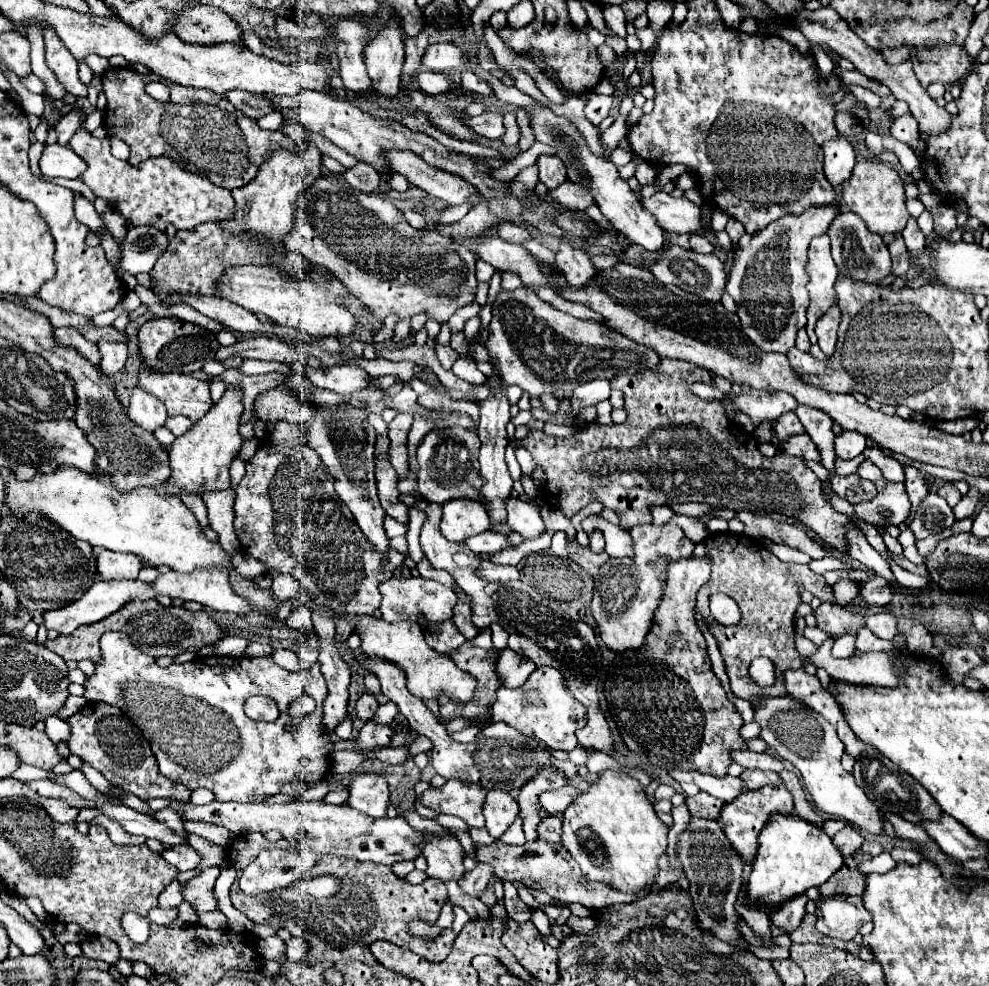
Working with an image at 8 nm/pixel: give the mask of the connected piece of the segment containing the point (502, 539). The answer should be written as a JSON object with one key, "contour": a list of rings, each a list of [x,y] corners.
{"contour":[[[486,531],[482,535],[466,539],[462,545],[466,549],[470,549],[472,553],[496,553],[496,551],[508,547],[508,541],[506,541],[506,535],[498,535],[498,533]]]}

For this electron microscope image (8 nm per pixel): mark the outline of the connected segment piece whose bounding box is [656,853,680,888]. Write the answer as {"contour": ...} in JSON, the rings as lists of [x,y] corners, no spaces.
{"contour":[[[666,853],[662,854],[662,857],[659,858],[658,864],[660,872],[656,879],[657,886],[662,888],[666,885],[676,884],[680,878],[680,872],[672,872],[672,865],[670,865],[668,855]]]}

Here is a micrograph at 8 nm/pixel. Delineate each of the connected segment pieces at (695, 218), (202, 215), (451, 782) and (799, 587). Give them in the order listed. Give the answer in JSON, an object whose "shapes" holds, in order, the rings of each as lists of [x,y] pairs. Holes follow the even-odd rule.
{"shapes":[[[[656,193],[652,197],[642,199],[644,209],[648,209],[654,217],[656,223],[664,231],[674,231],[674,233],[702,233],[700,229],[700,207],[688,201],[686,197],[674,199],[668,193]]],[[[84,127],[74,133],[70,147],[88,165],[82,181],[92,189],[96,197],[106,199],[114,209],[118,209],[132,227],[150,225],[164,231],[166,225],[172,223],[176,229],[194,229],[198,223],[230,219],[234,213],[234,199],[228,189],[182,169],[168,157],[152,157],[134,167],[128,161],[120,161],[110,155],[108,137],[96,139],[86,133]]],[[[448,779],[442,787],[426,789],[418,799],[436,813],[450,813],[464,819],[468,827],[484,829],[482,807],[486,793],[482,787],[468,787],[468,783],[460,783],[460,779]]],[[[714,533],[706,539],[708,547],[708,561],[712,563],[714,577],[708,585],[704,585],[698,591],[696,601],[696,613],[702,617],[706,629],[714,635],[718,641],[720,655],[726,665],[726,673],[730,679],[730,689],[736,697],[746,699],[748,703],[762,705],[764,699],[772,697],[770,689],[758,687],[750,675],[748,667],[754,657],[768,657],[776,665],[776,683],[784,685],[784,671],[788,669],[802,669],[802,659],[794,647],[794,615],[800,605],[800,593],[812,590],[813,586],[806,581],[818,579],[808,565],[796,565],[796,563],[784,563],[776,555],[772,555],[760,541],[748,539],[748,535],[736,535],[736,533]],[[714,591],[722,591],[730,595],[742,611],[742,621],[732,627],[724,627],[716,623],[708,609],[708,599]]]]}

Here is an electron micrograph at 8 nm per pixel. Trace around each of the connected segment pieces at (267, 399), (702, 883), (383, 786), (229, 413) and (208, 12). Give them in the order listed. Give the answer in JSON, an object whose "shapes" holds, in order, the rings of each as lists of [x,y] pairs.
{"shapes":[[[[284,387],[260,393],[254,401],[254,409],[260,421],[274,423],[278,419],[286,419],[290,423],[308,423],[308,419],[312,419],[312,407],[308,407],[308,401],[296,399],[296,395]]],[[[692,819],[688,829],[680,837],[678,853],[680,853],[680,861],[684,865],[686,877],[690,881],[690,895],[692,895],[700,925],[710,929],[722,941],[732,943],[738,949],[744,949],[740,943],[736,943],[738,931],[734,925],[736,923],[734,903],[736,903],[738,893],[744,885],[744,879],[742,879],[744,859],[742,859],[742,855],[736,853],[732,843],[726,839],[718,821],[712,821],[712,819]]],[[[366,771],[366,773],[352,773],[352,781],[348,785],[350,797],[348,805],[356,811],[362,811],[370,817],[384,817],[390,791],[384,773]]],[[[228,385],[222,399],[212,405],[208,415],[204,415],[192,429],[188,429],[184,435],[176,437],[170,453],[170,467],[172,477],[170,483],[174,487],[166,487],[166,493],[180,495],[178,487],[186,493],[202,493],[202,491],[216,491],[216,489],[228,489],[230,487],[230,463],[234,461],[236,453],[240,451],[244,437],[240,435],[240,421],[244,413],[244,391],[240,385]]],[[[196,5],[188,13],[184,9],[174,33],[186,43],[240,43],[240,27],[226,13],[208,5]]]]}

